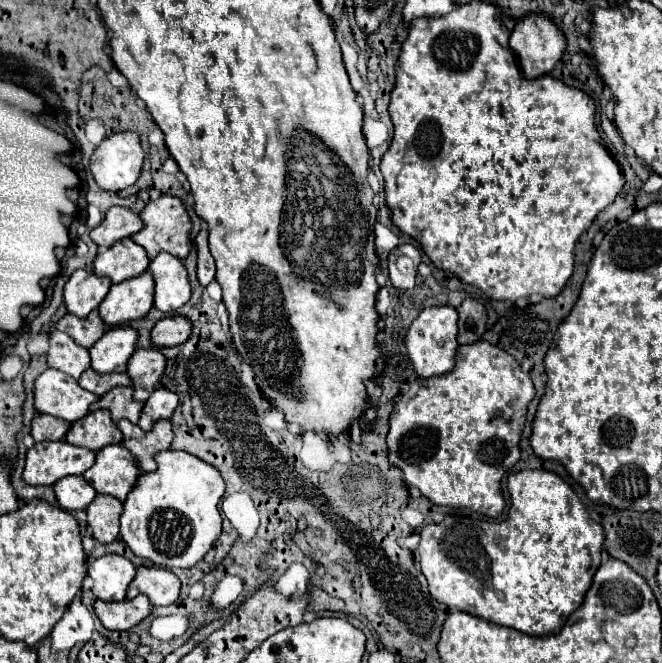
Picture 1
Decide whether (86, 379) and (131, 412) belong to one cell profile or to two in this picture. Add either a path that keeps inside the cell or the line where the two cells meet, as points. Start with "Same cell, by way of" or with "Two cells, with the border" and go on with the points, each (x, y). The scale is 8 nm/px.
Two cells, with the border (101, 397), (106, 392), (109, 392), (110, 390), (117, 388), (118, 386), (133, 385)

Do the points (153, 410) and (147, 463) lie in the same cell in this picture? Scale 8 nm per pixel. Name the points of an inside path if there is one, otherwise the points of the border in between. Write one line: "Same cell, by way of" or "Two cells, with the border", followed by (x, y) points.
Two cells, with the border (138, 423), (138, 426), (140, 426), (142, 430), (150, 431), (156, 420), (170, 419)

